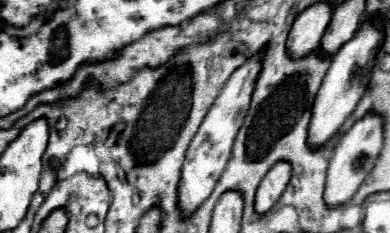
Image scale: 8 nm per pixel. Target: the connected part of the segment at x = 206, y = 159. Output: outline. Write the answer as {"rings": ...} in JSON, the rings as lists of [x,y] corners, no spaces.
{"rings":[[[253,56],[231,74],[231,78],[223,86],[221,94],[209,108],[203,124],[199,126],[199,132],[191,140],[187,156],[185,156],[185,164],[181,168],[179,188],[177,188],[181,216],[191,216],[191,212],[195,212],[195,208],[199,208],[199,204],[203,204],[203,200],[207,200],[209,194],[213,192],[213,188],[231,156],[231,146],[237,136],[237,130],[241,128],[243,118],[247,116],[251,92],[253,92],[255,80],[259,76],[259,70],[261,70],[261,56]]]}

